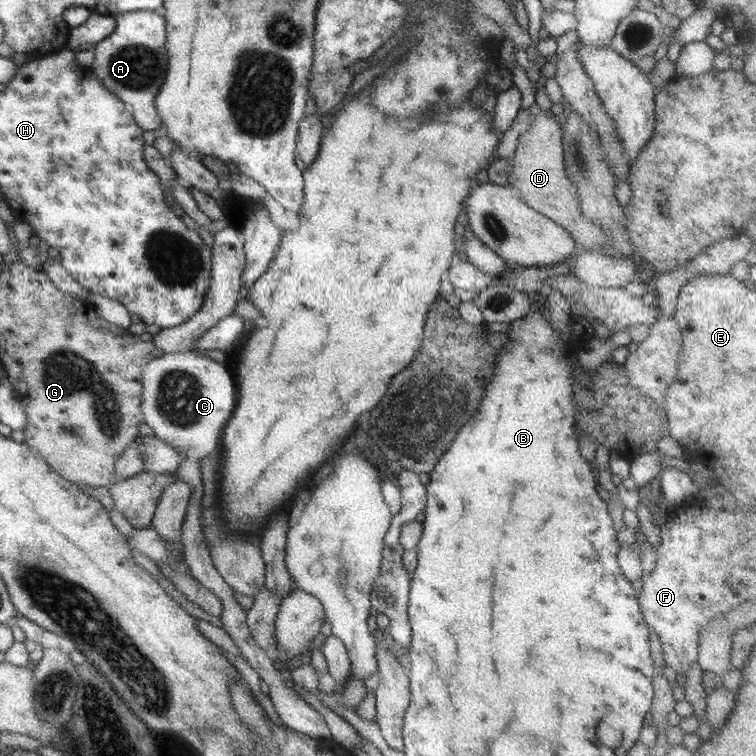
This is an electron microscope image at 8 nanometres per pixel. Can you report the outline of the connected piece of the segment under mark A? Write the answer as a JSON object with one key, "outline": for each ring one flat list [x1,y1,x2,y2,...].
{"outline":[[137,10,117,14,114,32,95,45,95,58,90,71,110,92,130,108,138,127,144,131,162,130,162,119,155,98,165,83,169,56,165,18,160,11]]}

